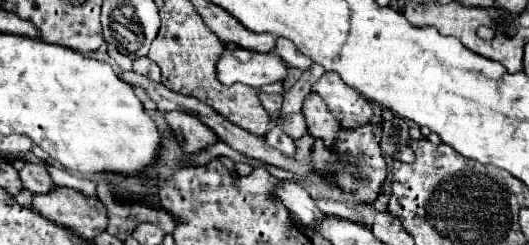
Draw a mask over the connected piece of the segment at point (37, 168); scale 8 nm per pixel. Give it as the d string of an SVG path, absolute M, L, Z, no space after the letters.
M26 162L24 168L20 170L20 176L22 176L22 182L24 186L34 192L34 194L44 194L44 192L50 192L56 184L52 182L50 178L50 172L42 166L42 164L30 164Z

